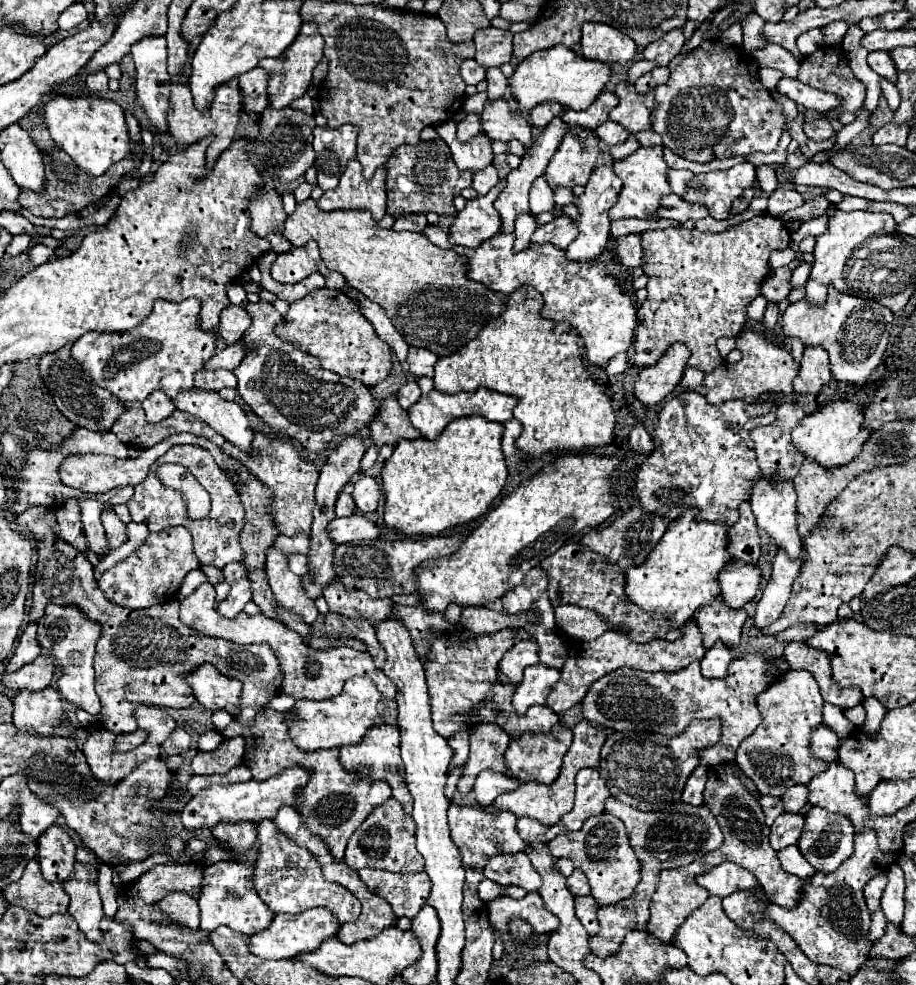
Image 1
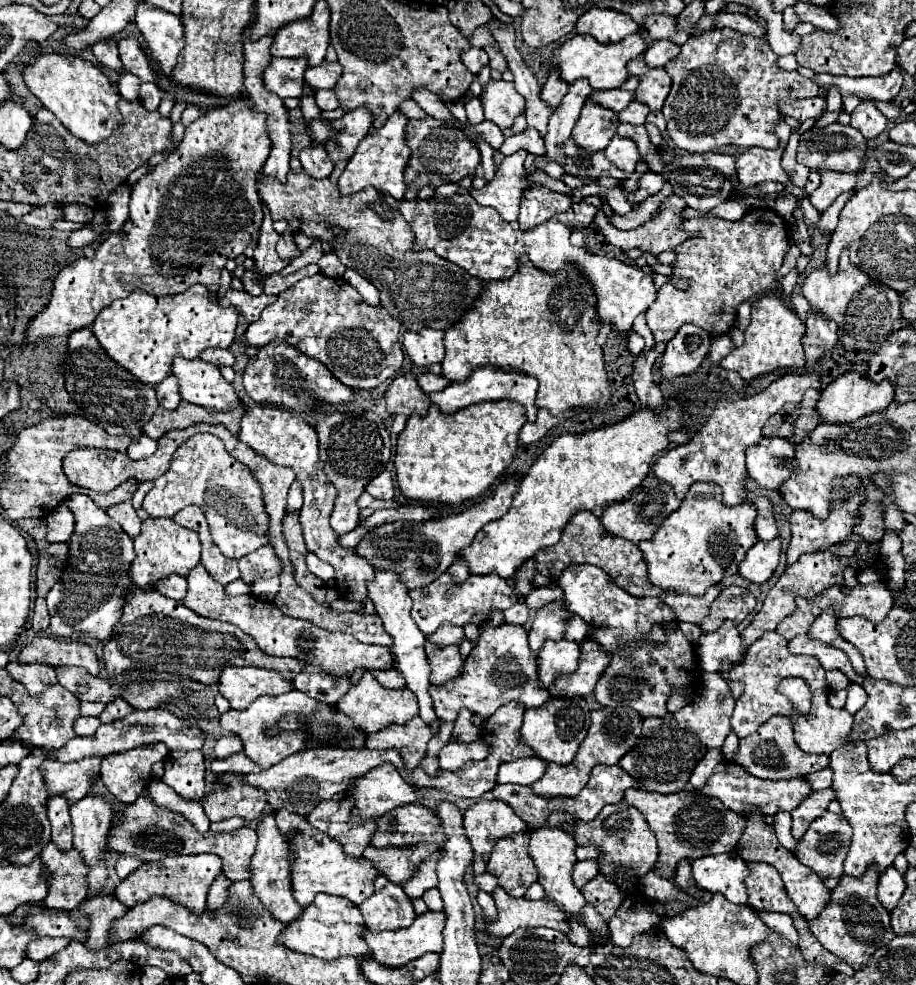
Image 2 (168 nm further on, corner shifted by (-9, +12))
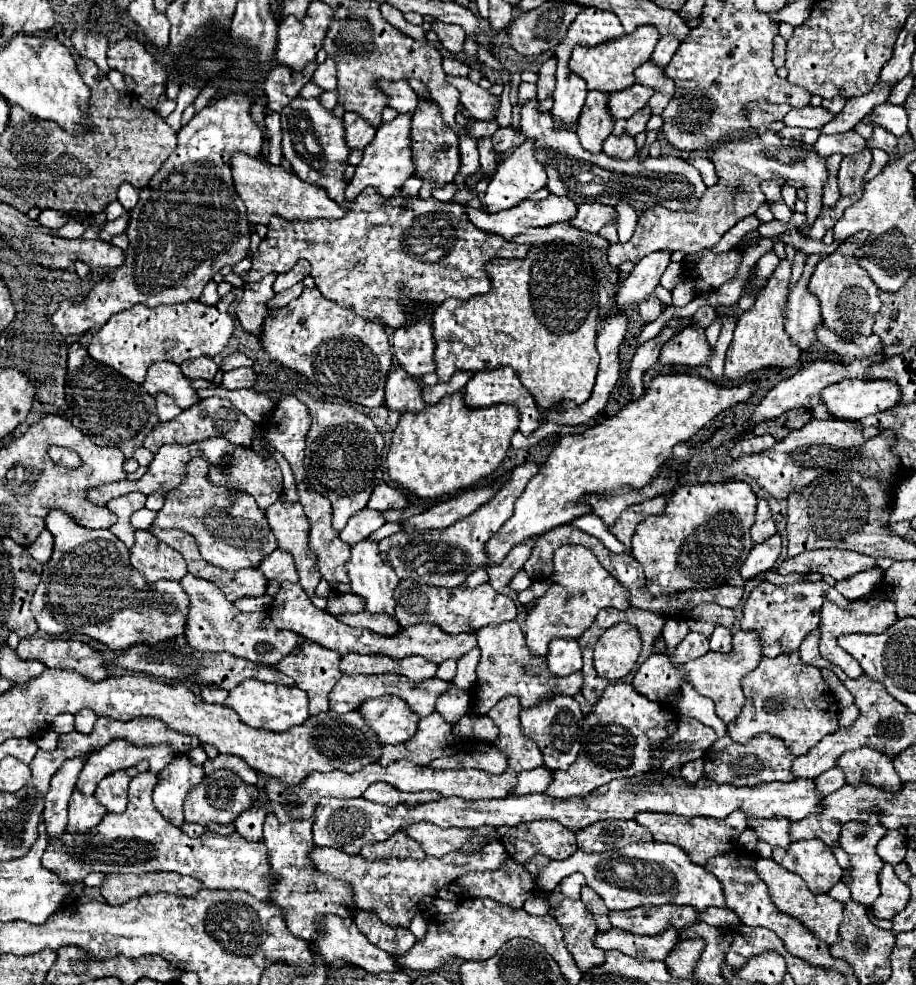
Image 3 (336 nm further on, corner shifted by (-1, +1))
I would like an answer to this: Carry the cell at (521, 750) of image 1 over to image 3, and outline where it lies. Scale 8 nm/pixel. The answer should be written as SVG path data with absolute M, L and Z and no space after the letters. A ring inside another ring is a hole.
M555 694L553 698L543 700L533 708L523 708L521 726L523 726L523 734L531 736L531 740L539 744L545 766L549 770L567 770L575 762L581 746L581 732L583 732L583 714L575 698L565 694Z

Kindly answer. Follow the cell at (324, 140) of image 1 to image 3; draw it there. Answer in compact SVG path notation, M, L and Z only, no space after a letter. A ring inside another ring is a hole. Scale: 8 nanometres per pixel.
M345 112L343 120L345 120L345 138L351 148L365 148L373 140L377 130L359 114Z

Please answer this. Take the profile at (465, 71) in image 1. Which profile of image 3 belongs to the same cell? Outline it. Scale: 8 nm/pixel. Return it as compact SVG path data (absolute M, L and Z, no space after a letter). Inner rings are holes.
M445 58L445 60L443 60L443 70L445 70L445 74L449 74L449 76L467 76L469 66L463 64L463 62L459 62L459 60Z

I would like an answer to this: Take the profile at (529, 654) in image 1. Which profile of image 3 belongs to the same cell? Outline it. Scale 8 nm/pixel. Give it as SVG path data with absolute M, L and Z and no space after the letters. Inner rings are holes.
M561 546L555 550L553 556L553 574L551 574L551 586L549 590L533 604L533 608L527 612L527 646L537 656L545 656L549 652L549 642L555 638L579 638L593 622L601 608L617 608L627 610L629 604L629 590L619 586L617 580L599 564L599 560L593 556L593 552L585 546Z

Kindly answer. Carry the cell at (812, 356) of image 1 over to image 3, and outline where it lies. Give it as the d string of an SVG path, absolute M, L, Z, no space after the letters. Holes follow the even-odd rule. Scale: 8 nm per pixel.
M809 254L805 260L805 270L797 284L789 290L787 296L787 306L783 308L785 318L785 330L793 338L793 342L801 348L807 350L817 338L815 338L815 326L821 324L821 312L819 312L819 300L809 292L807 284L809 278L821 260L819 254Z

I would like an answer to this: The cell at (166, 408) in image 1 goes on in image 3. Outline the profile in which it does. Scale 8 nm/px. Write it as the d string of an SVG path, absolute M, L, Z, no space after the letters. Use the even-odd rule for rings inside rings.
M159 392L159 394L155 396L155 400L157 400L157 412L159 412L161 422L173 420L173 418L175 418L175 416L181 412L181 408L175 404L175 400L173 400L169 394Z

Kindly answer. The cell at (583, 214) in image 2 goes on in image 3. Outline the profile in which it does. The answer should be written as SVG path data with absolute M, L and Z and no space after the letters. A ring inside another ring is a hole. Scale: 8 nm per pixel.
M599 202L579 204L577 218L571 220L573 228L585 230L591 234L597 234L605 224L615 224L615 208L599 204Z

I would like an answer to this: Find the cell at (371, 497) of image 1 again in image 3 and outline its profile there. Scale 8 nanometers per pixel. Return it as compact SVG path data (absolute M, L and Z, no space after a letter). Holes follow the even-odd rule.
M379 484L367 504L367 508L381 510L381 512L391 510L391 508L407 508L407 506L409 506L409 498L401 490L391 488L387 484Z

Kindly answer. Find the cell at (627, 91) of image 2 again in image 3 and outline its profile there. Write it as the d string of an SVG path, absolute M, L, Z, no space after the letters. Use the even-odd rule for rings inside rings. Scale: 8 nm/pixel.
M633 84L631 88L611 92L609 96L609 112L613 118L631 118L643 106L647 106L653 90L641 84Z

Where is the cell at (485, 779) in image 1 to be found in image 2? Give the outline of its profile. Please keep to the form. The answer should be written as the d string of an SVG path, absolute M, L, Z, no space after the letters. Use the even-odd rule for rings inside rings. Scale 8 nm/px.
M535 757L517 759L511 763L501 763L497 773L497 783L519 783L519 785L533 785L545 773L543 761L535 761Z

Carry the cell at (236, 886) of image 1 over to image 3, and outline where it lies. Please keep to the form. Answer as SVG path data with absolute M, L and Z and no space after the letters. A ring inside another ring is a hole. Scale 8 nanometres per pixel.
M273 812L267 816L265 826L263 826L263 830L265 830L263 842L269 850L271 868L279 876L279 882L273 884L273 888L271 888L271 902L275 902L283 908L285 924L289 926L289 932L293 936L303 938L305 942L317 940L319 920L323 916L335 914L341 918L343 916L351 918L357 912L351 886L343 880L335 880L335 878L321 874L319 870L315 870L315 864L311 864L309 854L315 848L313 836L311 836L311 826L313 826L313 818L291 820L291 822L281 824Z

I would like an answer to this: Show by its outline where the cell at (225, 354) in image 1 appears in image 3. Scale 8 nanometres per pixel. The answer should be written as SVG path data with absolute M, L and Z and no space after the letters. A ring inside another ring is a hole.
M305 288L303 294L291 300L285 308L271 312L265 320L259 344L271 358L281 362L285 368L303 374L325 396L337 396L341 400L355 402L367 408L379 408L385 404L385 380L393 356L383 324L369 324L353 312L339 308L339 304L331 304L331 300L325 300L317 288Z

